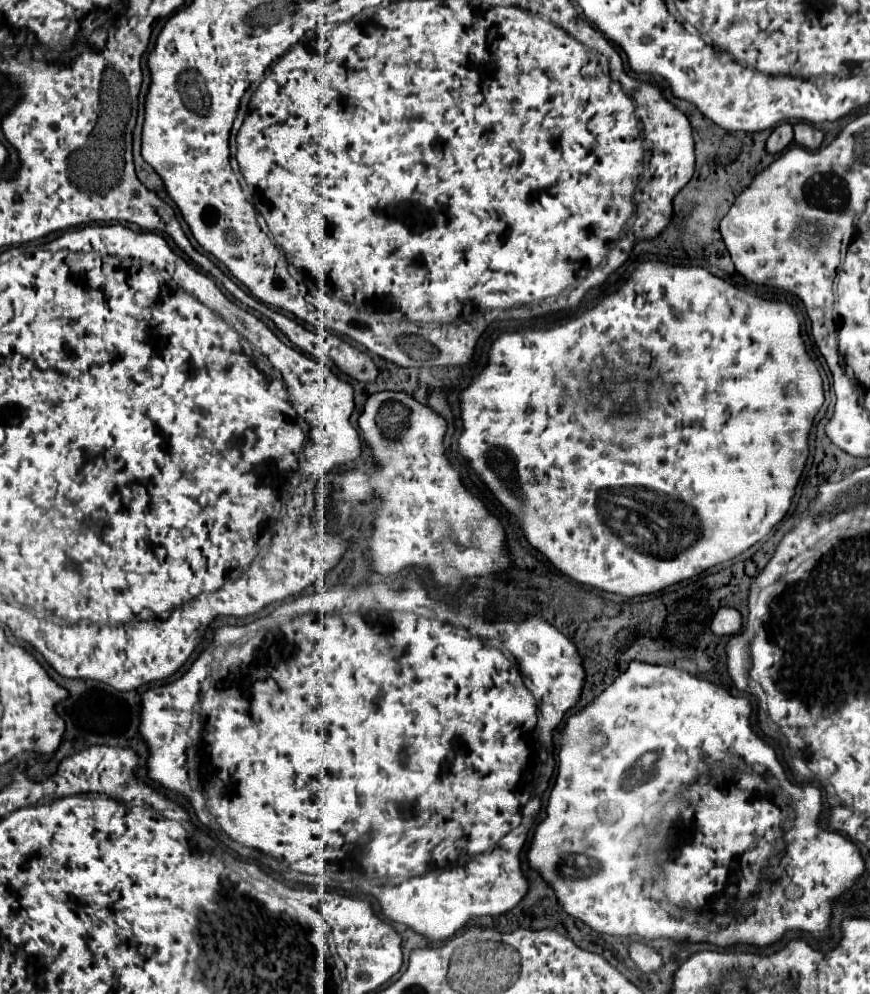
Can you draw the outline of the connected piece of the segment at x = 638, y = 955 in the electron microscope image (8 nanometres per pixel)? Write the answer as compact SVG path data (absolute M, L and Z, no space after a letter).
M631 940L629 942L629 956L631 960L643 970L643 972L653 972L653 970L659 970L663 960L661 956L647 944L639 942L639 940Z

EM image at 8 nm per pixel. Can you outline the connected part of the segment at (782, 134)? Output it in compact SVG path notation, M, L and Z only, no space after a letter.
M783 122L779 124L771 136L767 138L767 152L775 154L775 152L781 152L783 148L787 148L789 144L793 142L793 126L789 122Z

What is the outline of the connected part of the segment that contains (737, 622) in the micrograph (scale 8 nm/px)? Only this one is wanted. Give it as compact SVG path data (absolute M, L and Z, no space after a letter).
M721 606L709 622L709 630L715 636L733 636L741 630L741 614L735 608Z

